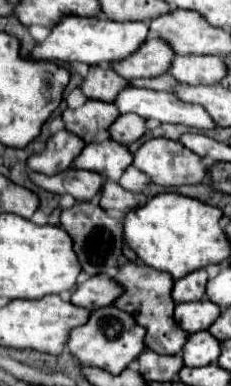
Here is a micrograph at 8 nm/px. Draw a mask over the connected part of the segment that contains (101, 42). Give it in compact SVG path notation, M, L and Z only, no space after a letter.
M67 16L51 28L47 40L39 42L33 50L33 58L51 62L85 62L89 66L113 64L135 54L147 40L149 26L145 22L113 22L101 18Z

